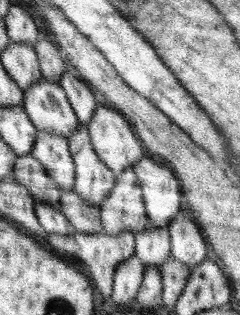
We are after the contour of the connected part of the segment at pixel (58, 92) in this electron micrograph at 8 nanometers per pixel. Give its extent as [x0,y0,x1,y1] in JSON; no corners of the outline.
[23,77,81,140]

